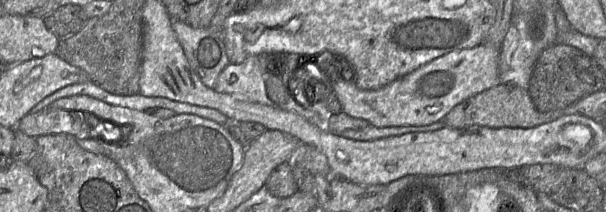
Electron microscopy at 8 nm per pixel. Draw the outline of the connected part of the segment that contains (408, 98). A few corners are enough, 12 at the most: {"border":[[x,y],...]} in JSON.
{"border":[[487,43],[435,58],[377,90],[336,72],[341,112],[422,126],[500,83]]}

